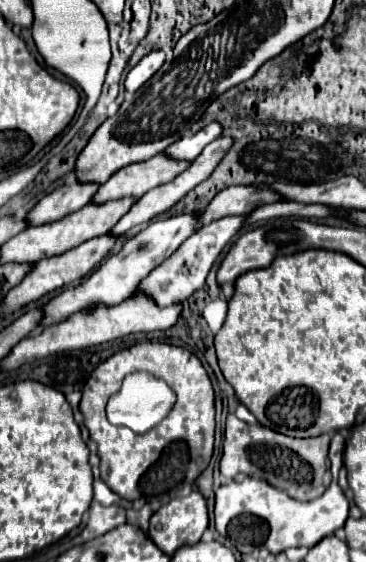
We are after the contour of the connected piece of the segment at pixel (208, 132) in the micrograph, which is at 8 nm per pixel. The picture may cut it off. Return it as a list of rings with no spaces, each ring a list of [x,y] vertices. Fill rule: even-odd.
[[[211,122],[205,128],[201,128],[199,132],[191,134],[191,136],[183,136],[177,142],[173,142],[173,146],[167,148],[167,154],[171,154],[173,158],[195,160],[209,142],[213,142],[215,138],[221,136],[221,132],[223,132],[223,126],[219,122]]]

